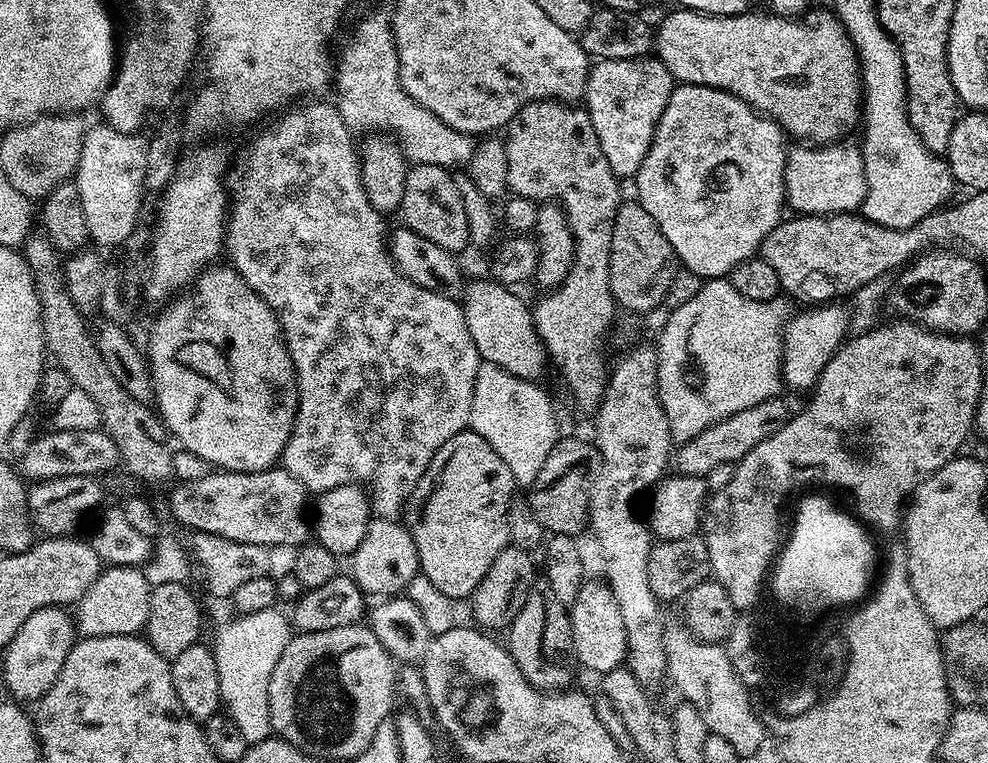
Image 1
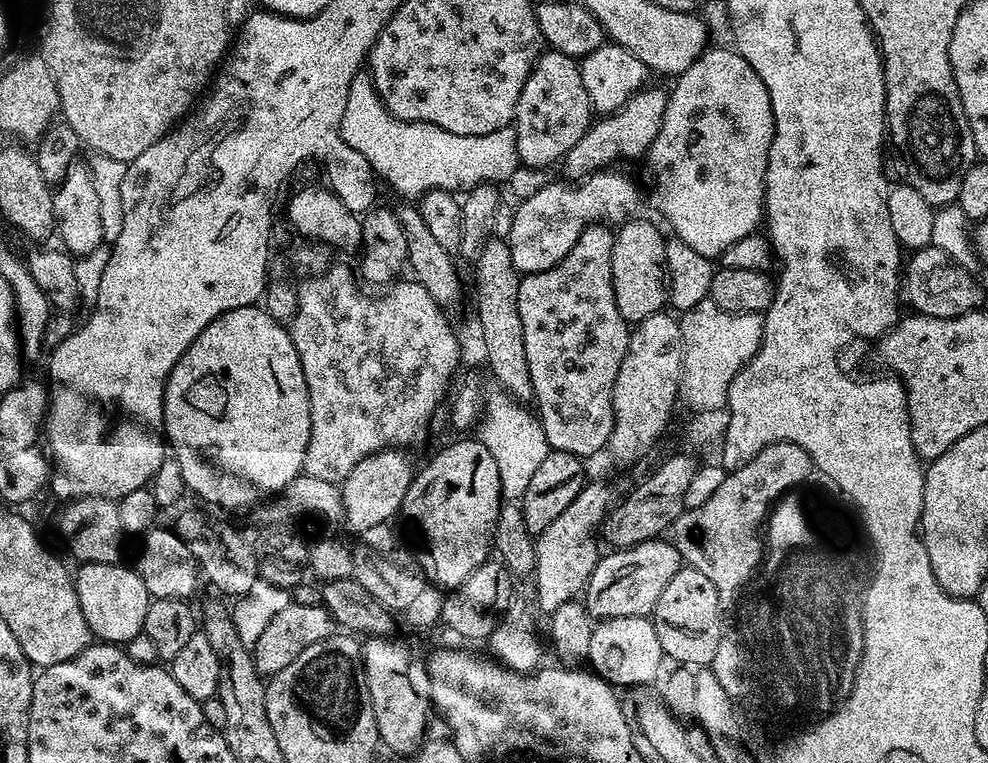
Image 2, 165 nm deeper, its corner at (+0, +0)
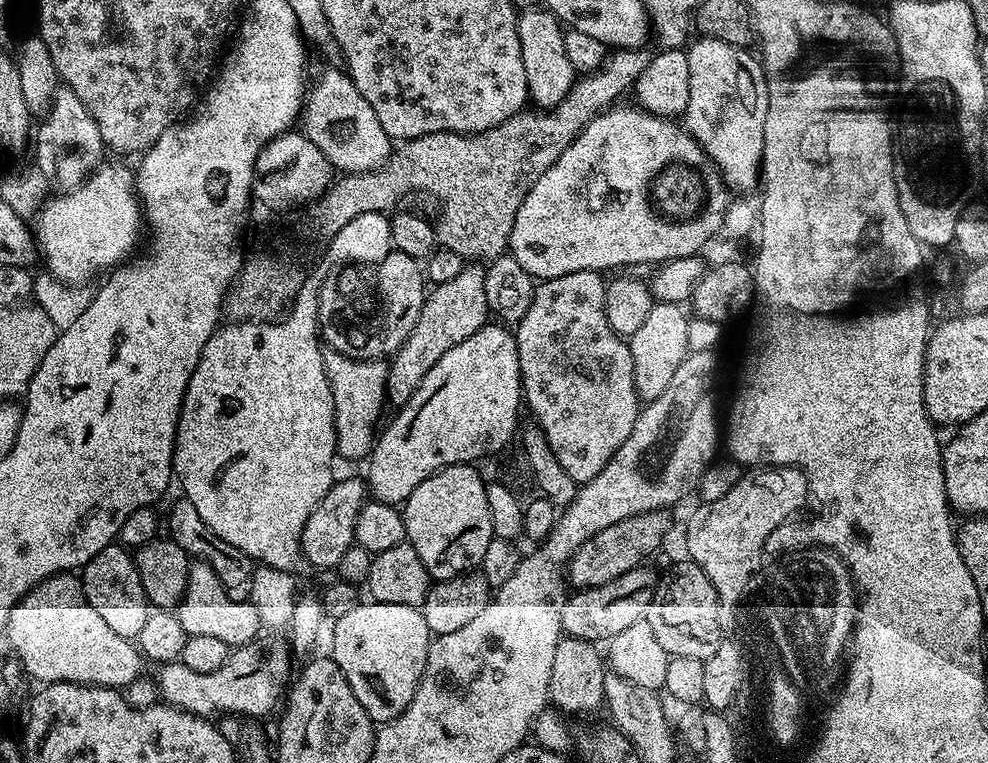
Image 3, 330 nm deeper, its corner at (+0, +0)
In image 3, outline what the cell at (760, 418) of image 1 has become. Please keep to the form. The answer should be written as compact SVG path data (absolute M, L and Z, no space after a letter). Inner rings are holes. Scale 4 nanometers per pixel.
M661 510L631 516L622 522L614 522L614 526L606 526L606 530L582 542L582 546L578 546L578 550L574 550L574 554L568 559L567 583L576 590L597 588L606 586L606 582L614 582L614 578L641 567L651 552L659 550L660 543L668 532L668 515L667 511Z

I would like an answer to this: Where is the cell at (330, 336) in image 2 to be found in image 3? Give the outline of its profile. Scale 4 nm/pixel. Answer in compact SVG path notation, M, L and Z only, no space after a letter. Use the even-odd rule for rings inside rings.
M325 351L324 365L330 390L334 394L334 418L336 419L336 455L342 461L360 460L372 451L378 436L376 423L380 411L386 405L388 394L388 364L384 360L353 358L341 352Z

